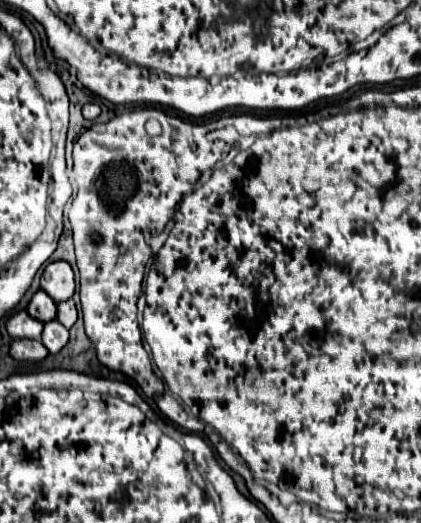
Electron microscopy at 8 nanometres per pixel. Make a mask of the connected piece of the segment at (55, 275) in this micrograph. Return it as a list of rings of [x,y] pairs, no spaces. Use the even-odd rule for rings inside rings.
[[[53,261],[45,267],[41,275],[41,289],[55,301],[67,301],[75,293],[75,279],[73,269],[67,261]]]

